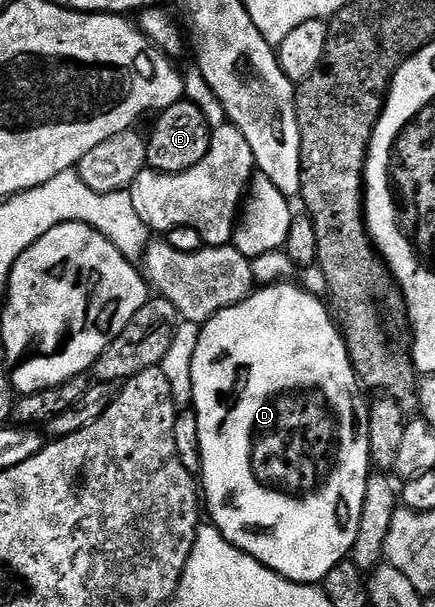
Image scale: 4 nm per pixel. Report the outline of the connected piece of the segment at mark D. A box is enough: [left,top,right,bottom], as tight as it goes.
[189,281,371,585]

